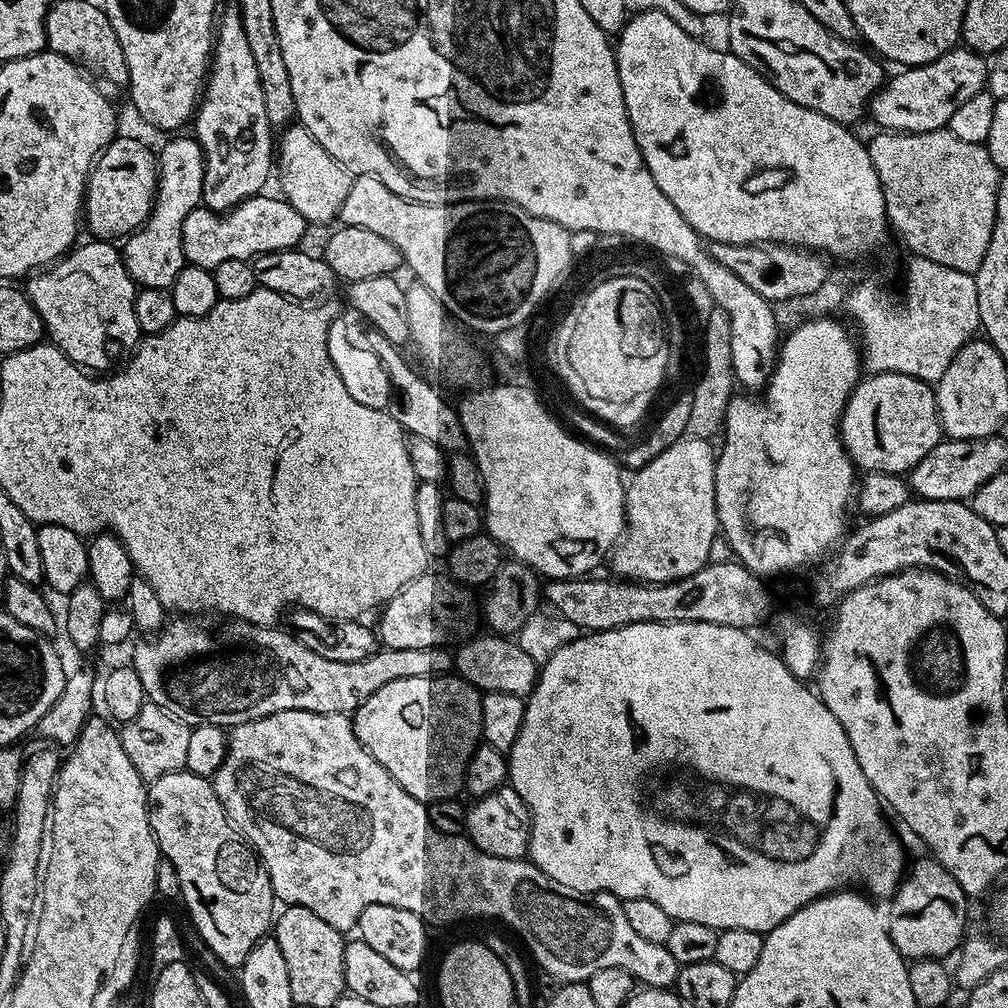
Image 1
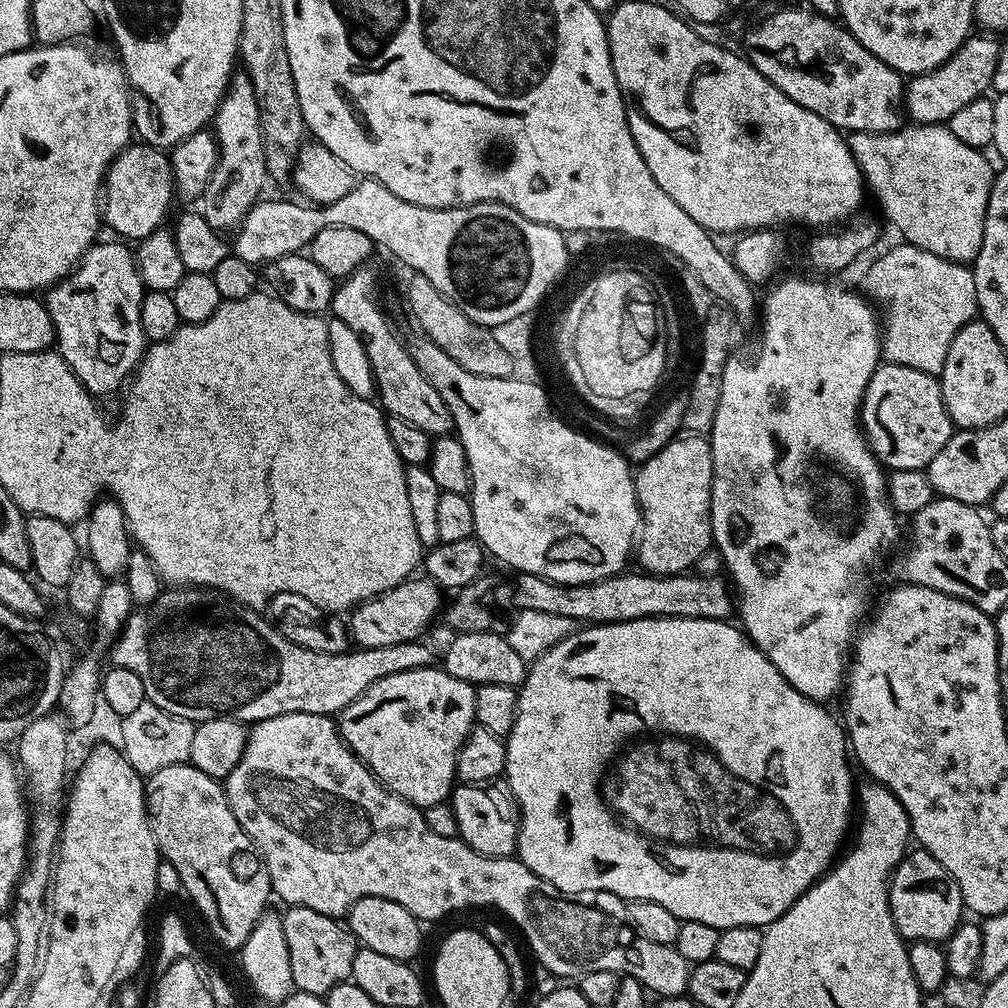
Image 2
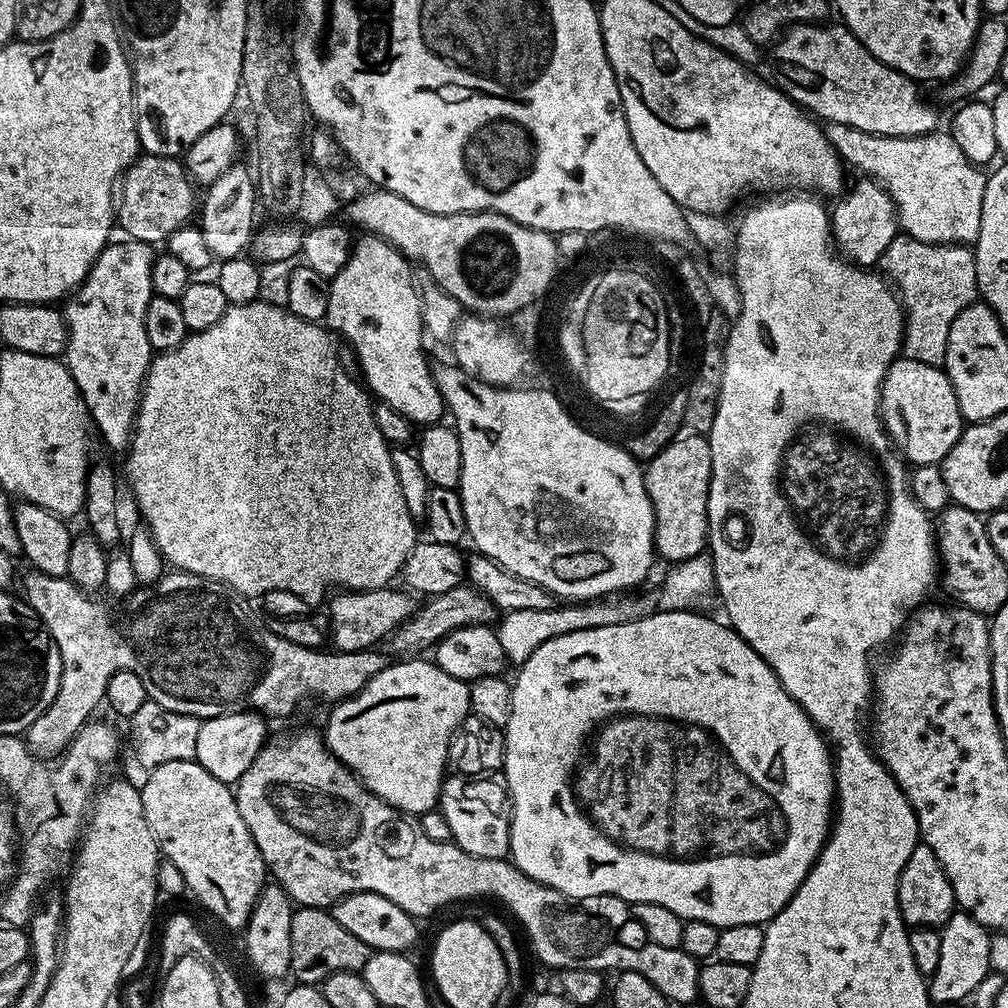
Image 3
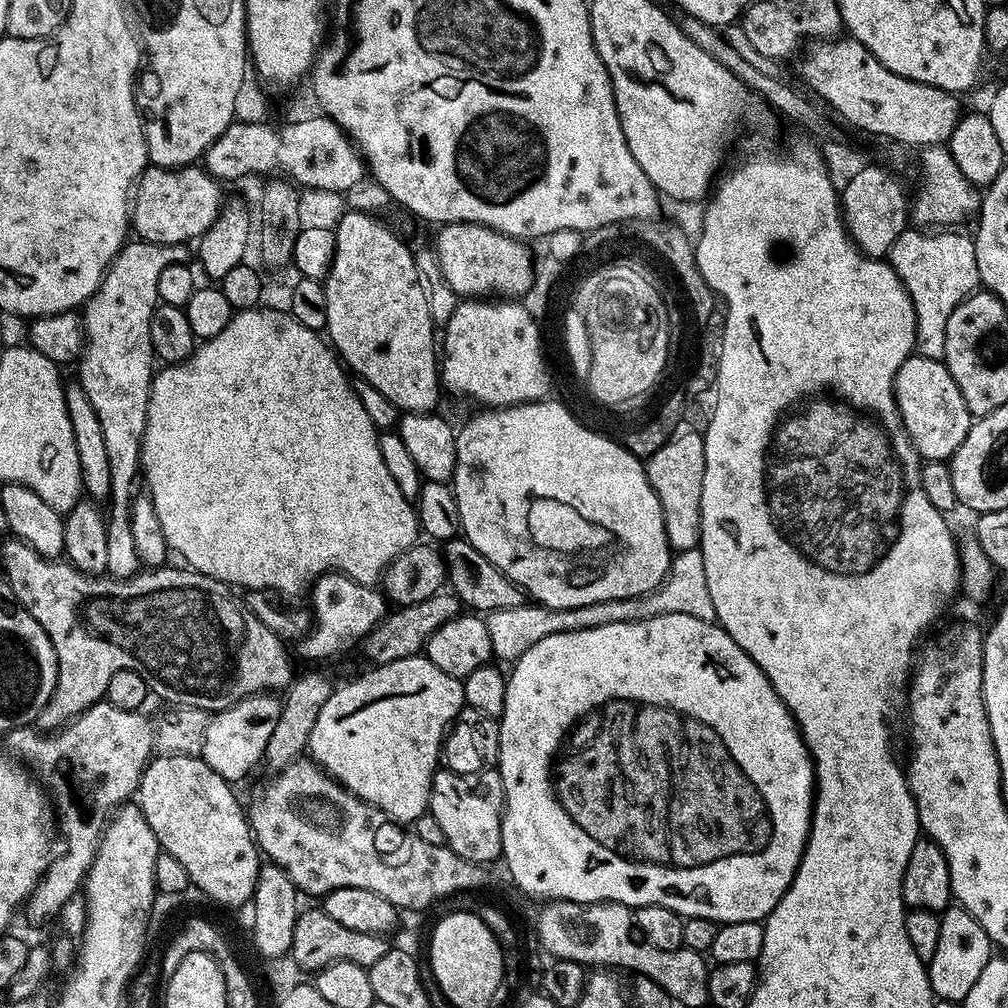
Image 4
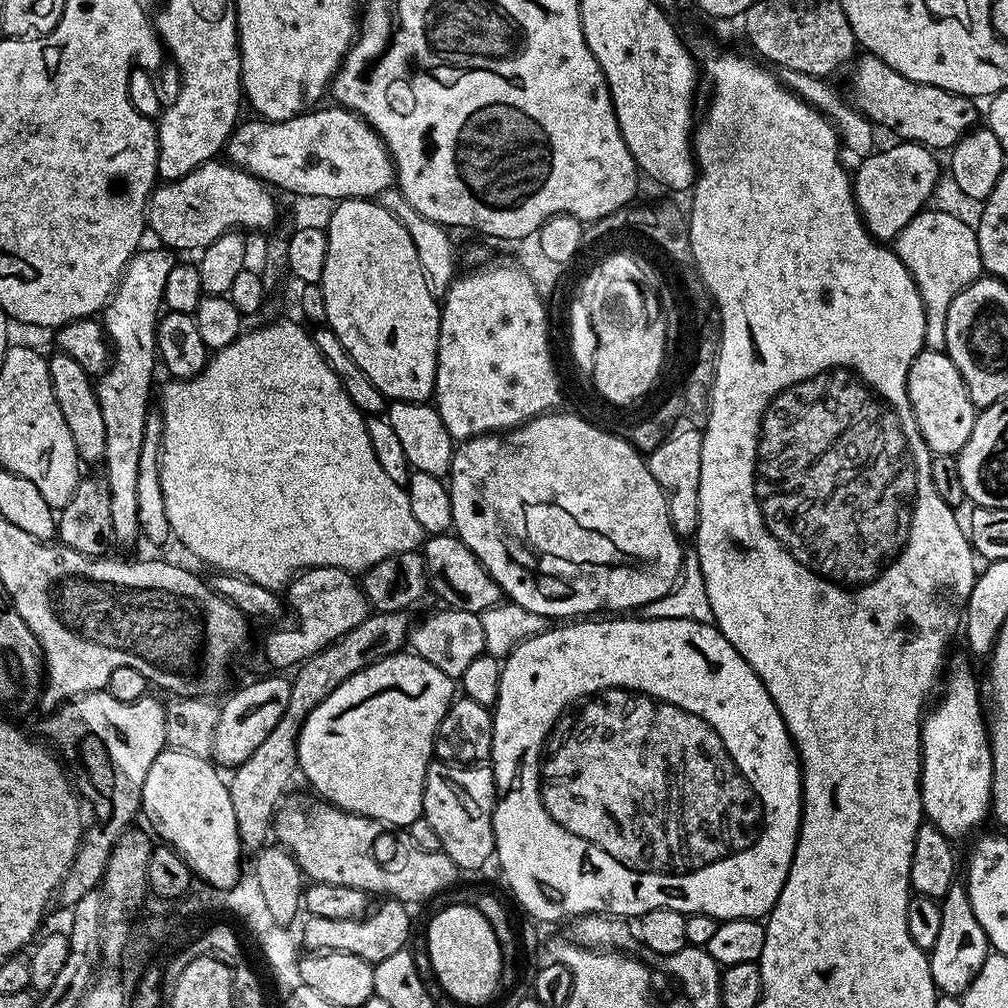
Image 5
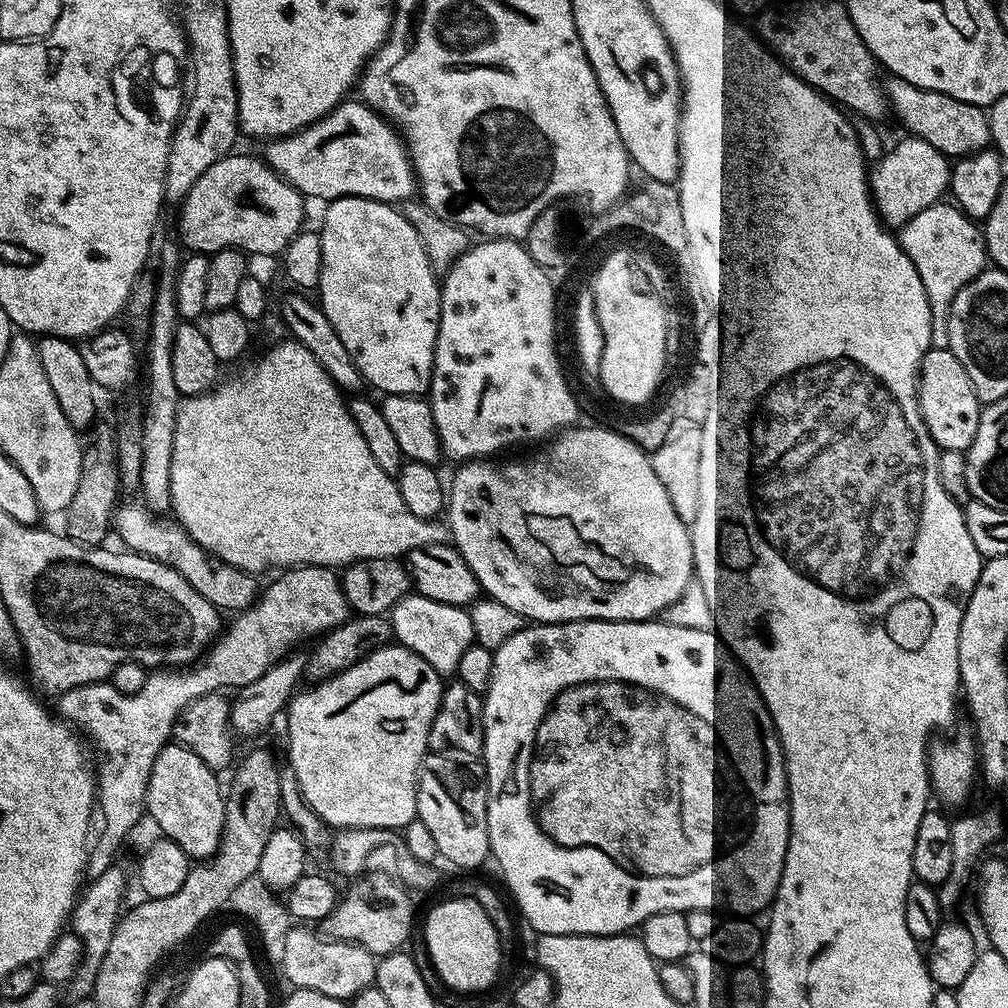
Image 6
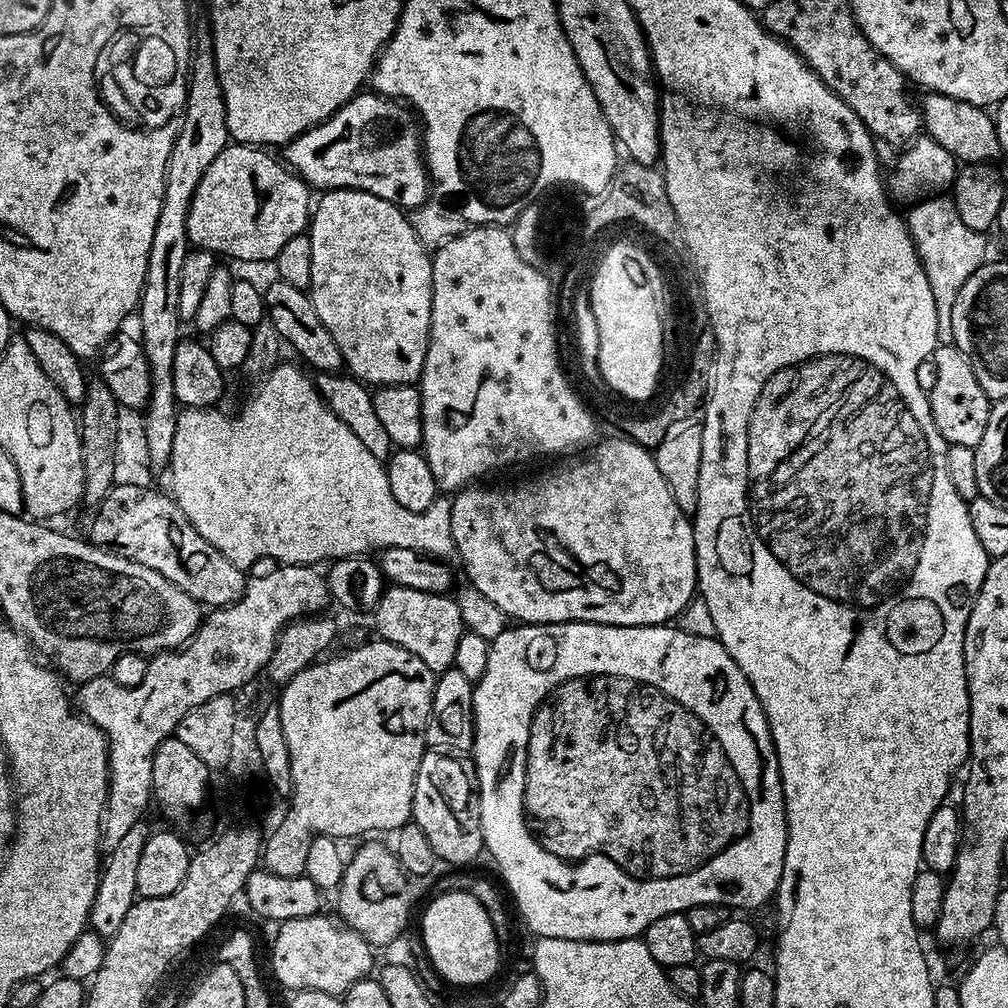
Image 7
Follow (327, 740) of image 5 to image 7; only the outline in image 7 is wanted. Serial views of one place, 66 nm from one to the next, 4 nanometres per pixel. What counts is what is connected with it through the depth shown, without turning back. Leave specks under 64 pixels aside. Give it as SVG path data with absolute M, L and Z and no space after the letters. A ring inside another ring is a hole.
M388 638L377 639L376 643L364 647L333 668L324 668L321 672L309 670L297 677L282 697L282 723L286 730L290 762L293 766L294 796L300 799L300 804L321 824L325 833L336 832L388 832L391 828L403 830L407 824L413 823L416 815L416 773L420 770L420 761L428 744L428 723L436 705L436 685L438 673L417 652L411 652L402 644L397 644Z

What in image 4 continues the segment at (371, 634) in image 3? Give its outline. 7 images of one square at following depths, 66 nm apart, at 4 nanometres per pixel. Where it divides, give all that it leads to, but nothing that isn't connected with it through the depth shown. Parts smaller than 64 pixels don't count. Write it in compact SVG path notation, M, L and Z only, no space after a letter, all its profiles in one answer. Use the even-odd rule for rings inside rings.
M324 572L317 580L313 580L310 589L311 596L310 611L314 623L310 633L301 639L294 648L295 655L297 657L300 655L304 660L328 660L331 656L336 656L339 652L354 647L355 644L357 647L363 641L364 636L370 634L370 630L374 630L374 626L378 626L380 619L388 615L390 611L389 601L379 587L359 584L357 580L351 580L340 572Z

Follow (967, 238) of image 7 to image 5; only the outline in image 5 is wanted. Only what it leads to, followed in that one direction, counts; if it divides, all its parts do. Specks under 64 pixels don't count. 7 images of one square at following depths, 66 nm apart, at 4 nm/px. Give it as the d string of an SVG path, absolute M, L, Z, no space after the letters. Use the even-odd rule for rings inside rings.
M922 210L898 233L894 241L894 251L910 270L916 283L918 294L924 303L926 314L926 334L924 343L929 349L943 349L946 342L946 314L950 314L950 302L958 298L966 286L980 279L984 272L982 254L978 250L975 227L967 224L952 212L928 212Z

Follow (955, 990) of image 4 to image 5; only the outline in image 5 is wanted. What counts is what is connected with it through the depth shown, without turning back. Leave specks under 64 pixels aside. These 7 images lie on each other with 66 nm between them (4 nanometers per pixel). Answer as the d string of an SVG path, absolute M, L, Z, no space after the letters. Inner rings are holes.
M955 880L947 888L947 892L940 900L942 910L941 932L937 941L929 952L929 966L931 980L936 989L943 995L963 995L970 982L977 976L982 968L985 958L990 951L990 945L985 931L979 925L970 906L967 885L960 880Z

